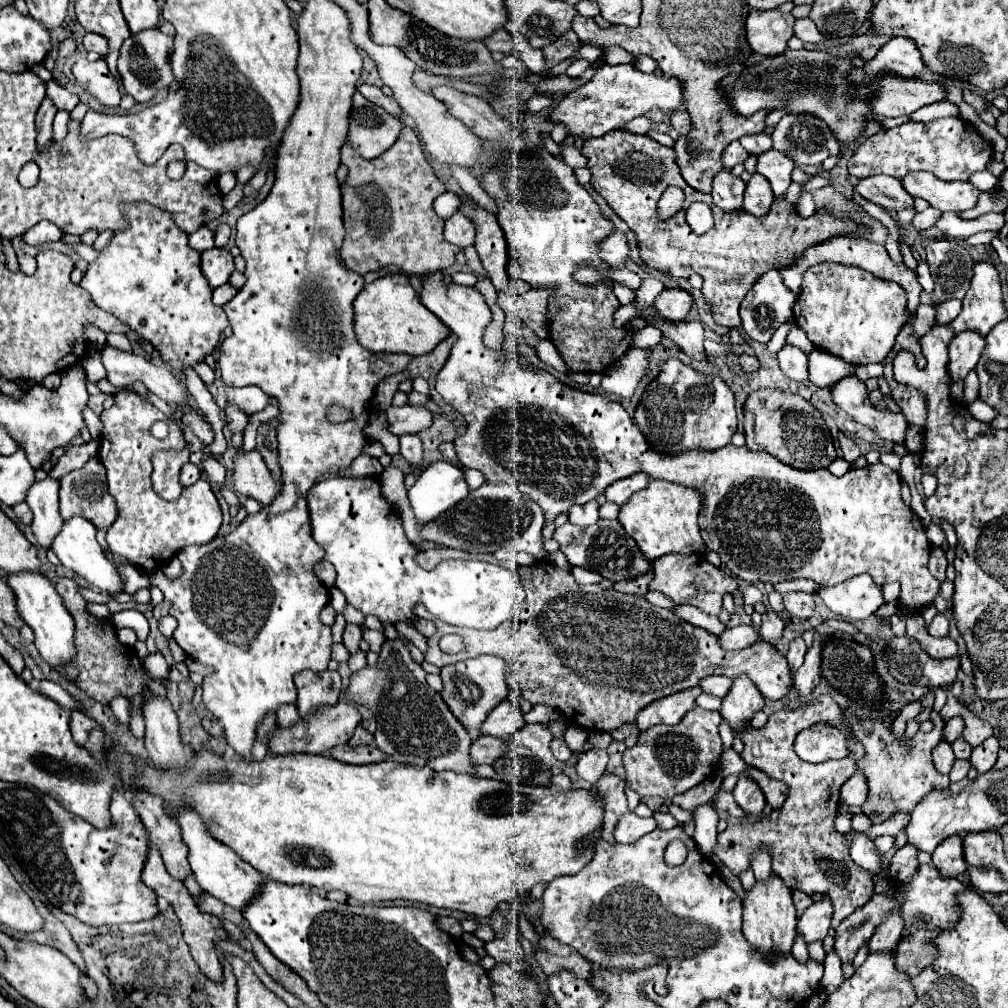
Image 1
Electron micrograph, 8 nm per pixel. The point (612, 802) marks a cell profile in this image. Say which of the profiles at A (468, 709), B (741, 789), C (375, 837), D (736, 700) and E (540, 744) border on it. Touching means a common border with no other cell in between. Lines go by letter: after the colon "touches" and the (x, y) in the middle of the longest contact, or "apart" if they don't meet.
A: apart
B: apart
C: touches (602, 809)
D: apart
E: apart

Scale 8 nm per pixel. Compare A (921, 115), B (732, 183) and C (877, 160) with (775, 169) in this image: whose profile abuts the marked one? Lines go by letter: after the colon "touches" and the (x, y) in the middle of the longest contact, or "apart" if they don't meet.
A: apart
B: apart
C: apart

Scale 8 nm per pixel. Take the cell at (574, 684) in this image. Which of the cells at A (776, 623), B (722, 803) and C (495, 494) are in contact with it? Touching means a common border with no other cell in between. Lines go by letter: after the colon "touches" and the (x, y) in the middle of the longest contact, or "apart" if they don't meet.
A: touches (766, 641)
B: apart
C: touches (495, 551)

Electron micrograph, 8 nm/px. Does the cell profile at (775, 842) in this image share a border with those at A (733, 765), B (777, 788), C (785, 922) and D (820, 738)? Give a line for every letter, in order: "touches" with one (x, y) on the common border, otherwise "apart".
A: touches (743, 760)
B: touches (777, 779)
C: touches (782, 880)
D: touches (820, 762)

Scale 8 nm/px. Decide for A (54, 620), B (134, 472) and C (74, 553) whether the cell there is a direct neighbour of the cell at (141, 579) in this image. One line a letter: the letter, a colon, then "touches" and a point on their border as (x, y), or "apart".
A: apart
B: touches (139, 568)
C: touches (121, 575)

